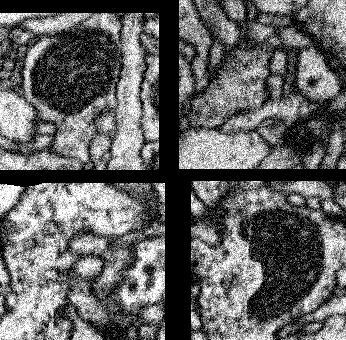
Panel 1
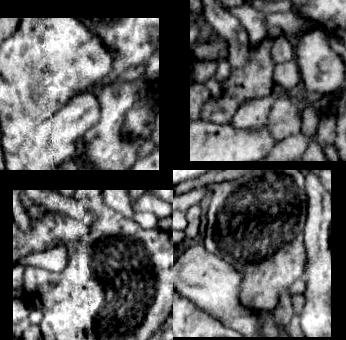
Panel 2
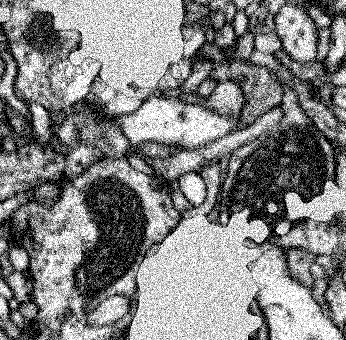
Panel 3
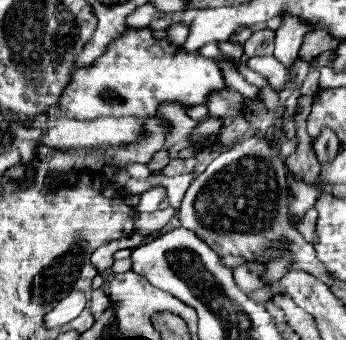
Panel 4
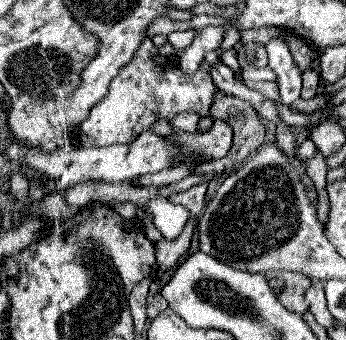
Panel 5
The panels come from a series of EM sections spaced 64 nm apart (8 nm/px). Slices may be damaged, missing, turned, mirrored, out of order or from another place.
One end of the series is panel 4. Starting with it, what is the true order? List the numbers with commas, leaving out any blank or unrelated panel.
4, 5, 3, 2, 1

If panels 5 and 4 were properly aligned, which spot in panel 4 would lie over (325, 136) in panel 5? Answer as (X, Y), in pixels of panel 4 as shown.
(320, 132)

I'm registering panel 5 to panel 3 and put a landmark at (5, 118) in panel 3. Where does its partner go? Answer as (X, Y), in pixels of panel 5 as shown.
(1, 152)

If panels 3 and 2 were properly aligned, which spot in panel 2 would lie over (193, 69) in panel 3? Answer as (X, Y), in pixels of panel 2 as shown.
(211, 95)

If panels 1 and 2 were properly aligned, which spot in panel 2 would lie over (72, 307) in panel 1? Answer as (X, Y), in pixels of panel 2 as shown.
(71, 154)

